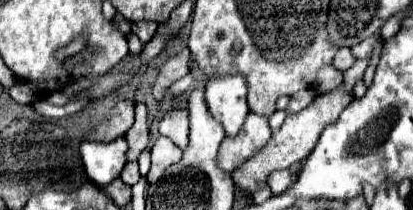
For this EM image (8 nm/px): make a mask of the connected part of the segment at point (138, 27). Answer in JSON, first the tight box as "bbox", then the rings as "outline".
{"bbox":[132,22,158,46],"outline":[[[134,22],[132,24],[132,32],[136,32],[142,46],[156,34],[156,28],[158,28],[158,22]]]}

